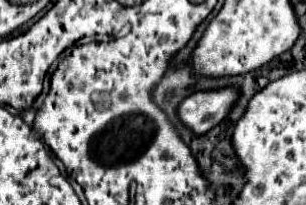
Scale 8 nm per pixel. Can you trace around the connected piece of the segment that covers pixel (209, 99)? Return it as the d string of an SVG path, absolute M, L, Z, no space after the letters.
M237 89L197 91L181 101L177 107L179 121L195 135L205 135L211 127L219 125L233 103L237 101Z

